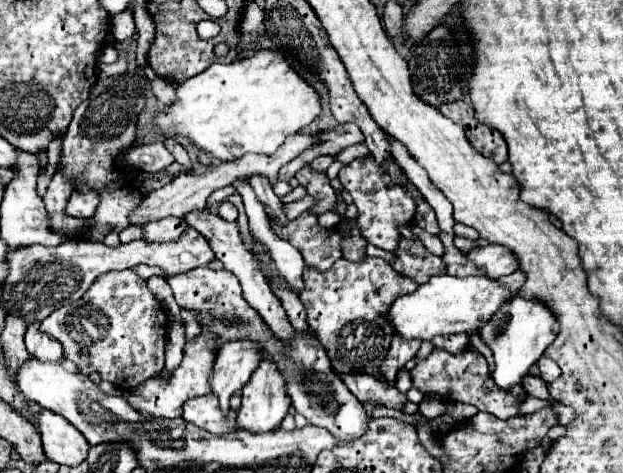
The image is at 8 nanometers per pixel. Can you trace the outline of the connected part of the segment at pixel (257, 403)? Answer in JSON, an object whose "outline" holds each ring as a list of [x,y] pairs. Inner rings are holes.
{"outline":[[[262,360],[256,368],[256,372],[250,376],[246,386],[242,388],[242,408],[238,410],[238,426],[248,432],[270,432],[280,428],[280,422],[288,414],[290,408],[288,394],[284,392],[284,376],[280,374],[278,366],[274,362]]]}

